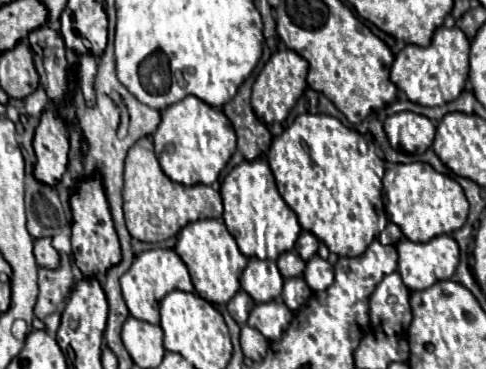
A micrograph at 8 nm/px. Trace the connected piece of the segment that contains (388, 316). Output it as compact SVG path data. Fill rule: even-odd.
M397 272L385 276L371 294L371 324L385 334L405 334L411 324L409 288Z

